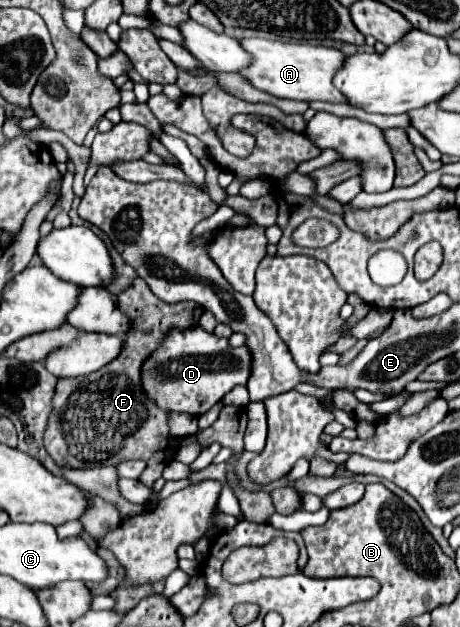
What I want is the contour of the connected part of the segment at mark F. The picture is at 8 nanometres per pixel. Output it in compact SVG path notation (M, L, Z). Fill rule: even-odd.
M136 278L134 286L118 296L118 304L134 322L134 330L126 336L126 350L122 350L120 358L110 362L110 366L104 366L94 374L58 380L58 396L54 396L54 414L50 416L44 434L44 446L60 468L82 470L116 466L122 460L140 458L148 464L140 480L152 486L170 462L170 458L164 456L174 456L180 448L180 438L170 434L170 412L158 408L158 404L142 390L142 364L158 350L170 330L196 326L204 310L196 302L162 302L150 292L142 278Z

